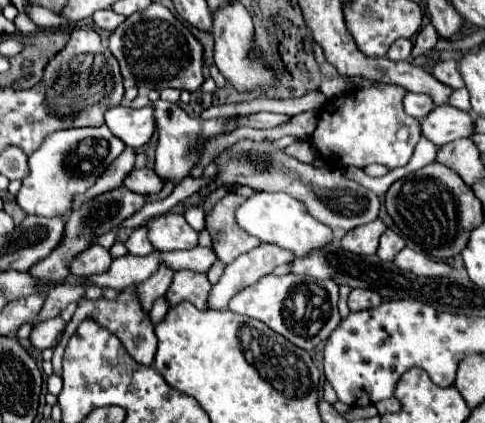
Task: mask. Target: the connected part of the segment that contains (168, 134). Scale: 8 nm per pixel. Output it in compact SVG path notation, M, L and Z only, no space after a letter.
M158 100L156 102L156 128L158 128L158 148L156 148L156 172L164 182L180 184L184 178L190 176L192 168L196 166L196 156L190 156L196 148L218 134L228 134L228 122L238 120L240 114L230 118L214 118L214 120L200 120L190 118L178 104Z

